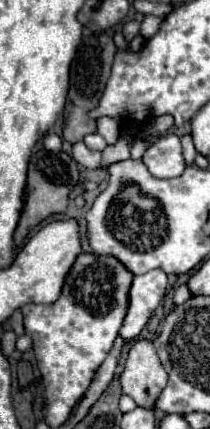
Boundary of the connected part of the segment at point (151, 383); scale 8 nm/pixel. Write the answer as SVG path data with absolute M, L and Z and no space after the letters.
M137 339L125 363L125 369L119 377L123 393L133 397L137 405L155 409L155 397L167 385L167 373L157 357L155 345L151 339Z

